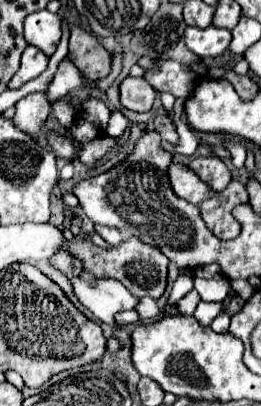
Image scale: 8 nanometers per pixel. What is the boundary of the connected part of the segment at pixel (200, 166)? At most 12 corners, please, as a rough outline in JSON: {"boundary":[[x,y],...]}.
{"boundary":[[197,157],[189,167],[213,189],[223,191],[231,171],[217,157]]}

